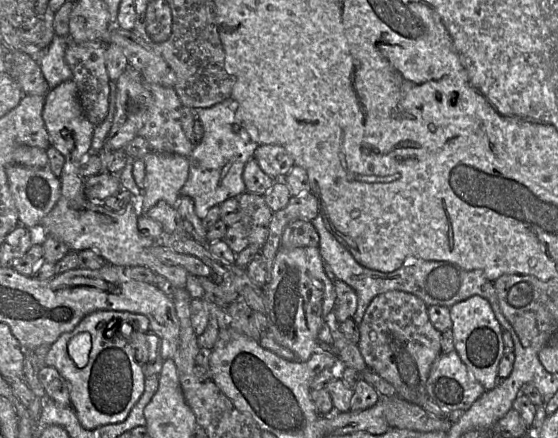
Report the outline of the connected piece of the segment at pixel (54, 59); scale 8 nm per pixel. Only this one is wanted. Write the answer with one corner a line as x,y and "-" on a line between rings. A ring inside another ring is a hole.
55,35
51,44
42,50
34,50
31,54
37,58
42,74
49,89
63,81
72,79
72,72
65,61
65,51
70,38

